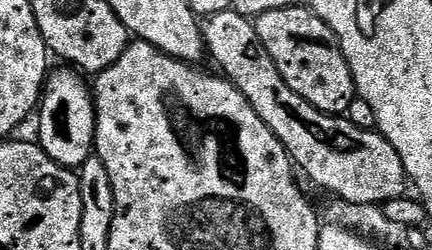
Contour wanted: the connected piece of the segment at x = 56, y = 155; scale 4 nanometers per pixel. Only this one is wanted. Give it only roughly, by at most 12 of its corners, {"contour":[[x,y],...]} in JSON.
{"contour":[[54,69],[36,137],[51,161],[81,168],[97,107],[76,69]]}

